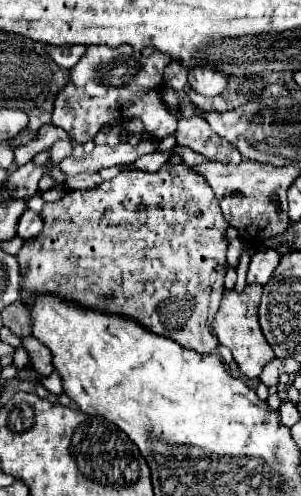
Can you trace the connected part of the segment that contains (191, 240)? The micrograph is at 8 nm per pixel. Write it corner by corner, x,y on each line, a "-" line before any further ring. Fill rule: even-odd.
184,163
162,165
156,173
126,171
90,189
70,189
58,201
46,203
42,217
44,231
36,239
24,241
16,255
24,301
30,295
48,293
104,313
128,315
152,333
164,335
196,353
212,353
218,347
212,321
224,295
228,223
202,175
190,171

